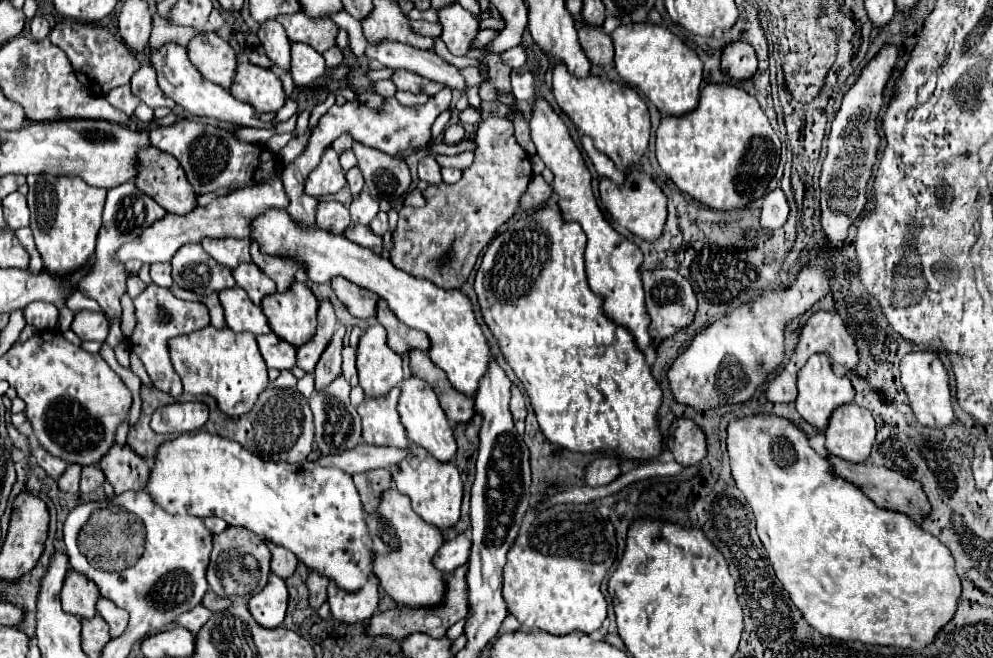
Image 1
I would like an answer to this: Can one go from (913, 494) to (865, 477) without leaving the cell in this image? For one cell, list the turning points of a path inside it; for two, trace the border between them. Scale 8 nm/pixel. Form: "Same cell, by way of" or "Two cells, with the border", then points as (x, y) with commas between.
Same cell, by way of (889, 485)

